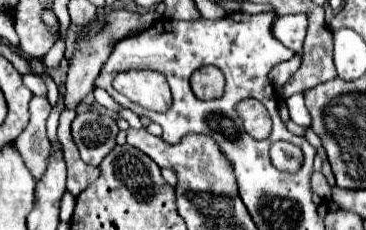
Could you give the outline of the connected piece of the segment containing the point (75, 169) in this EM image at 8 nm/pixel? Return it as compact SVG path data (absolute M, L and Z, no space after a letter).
M64 107L62 115L60 115L60 125L58 125L58 141L62 145L64 161L66 161L66 167L68 167L66 187L72 195L80 195L90 183L94 183L98 179L100 169L94 167L94 165L86 165L80 159L78 149L76 149L76 145L72 141L72 135L70 135L70 123L72 123L74 117L76 117L76 111Z

